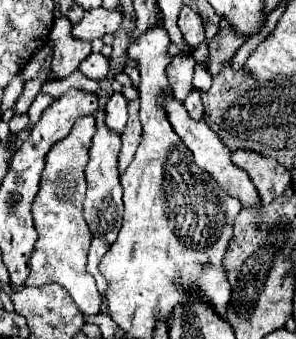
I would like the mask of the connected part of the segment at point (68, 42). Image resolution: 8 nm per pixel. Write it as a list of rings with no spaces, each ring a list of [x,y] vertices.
[[[66,17],[54,23],[50,31],[50,39],[54,43],[54,57],[50,63],[50,71],[54,79],[68,77],[72,71],[78,69],[80,61],[92,53],[88,41],[80,41],[72,37],[72,23]]]

